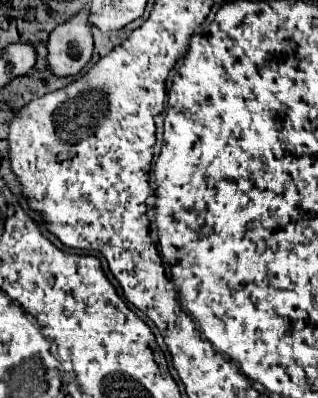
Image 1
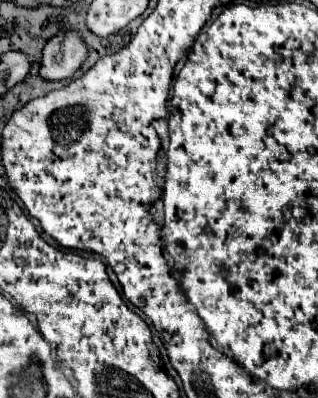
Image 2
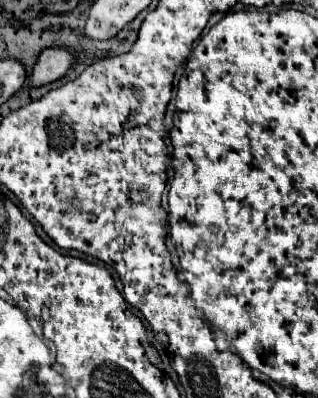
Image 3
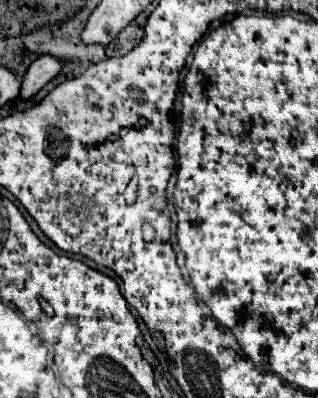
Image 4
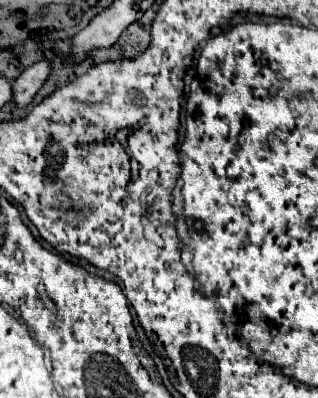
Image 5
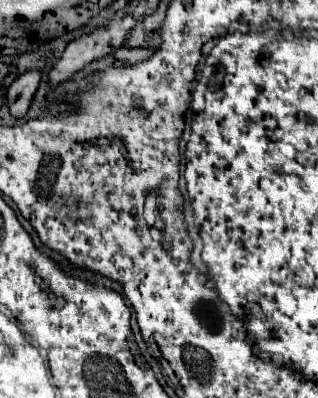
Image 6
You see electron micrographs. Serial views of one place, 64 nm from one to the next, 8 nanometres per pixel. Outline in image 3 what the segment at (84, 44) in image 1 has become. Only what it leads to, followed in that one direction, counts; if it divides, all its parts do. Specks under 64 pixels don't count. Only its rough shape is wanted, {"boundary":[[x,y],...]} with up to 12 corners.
{"boundary":[[66,48],[38,56],[28,84],[32,88],[60,80],[76,56]]}

